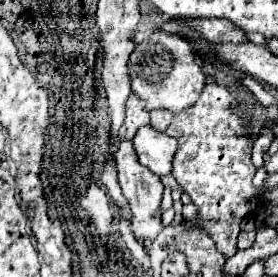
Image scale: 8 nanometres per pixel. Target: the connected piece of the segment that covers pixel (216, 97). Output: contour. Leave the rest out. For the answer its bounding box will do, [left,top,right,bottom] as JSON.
[166,82,262,258]

